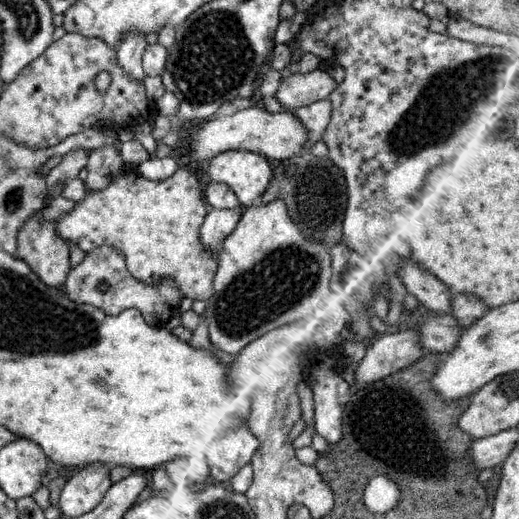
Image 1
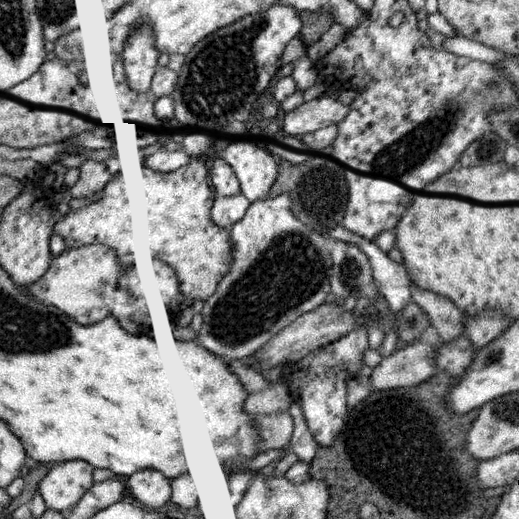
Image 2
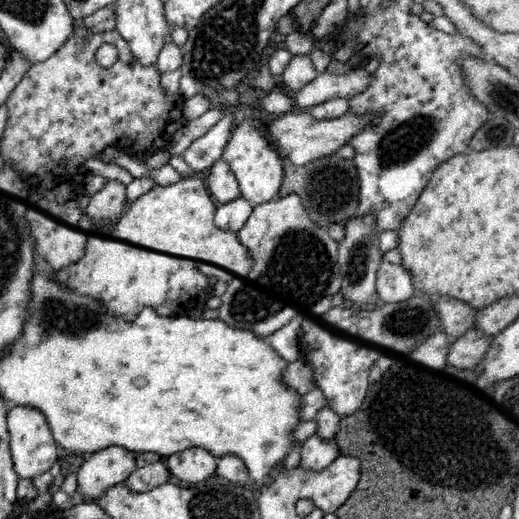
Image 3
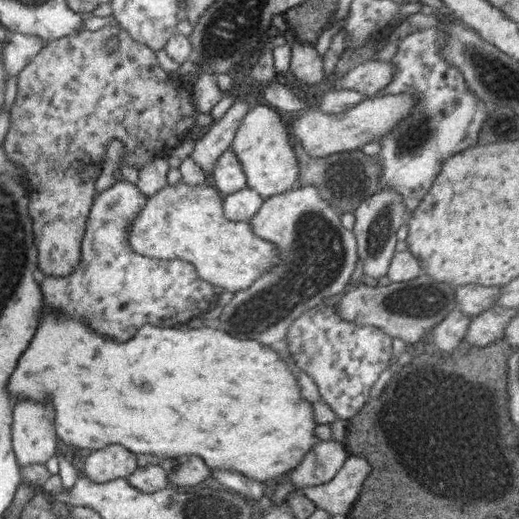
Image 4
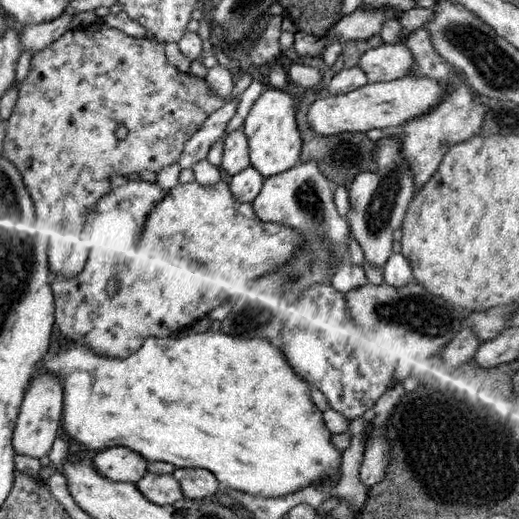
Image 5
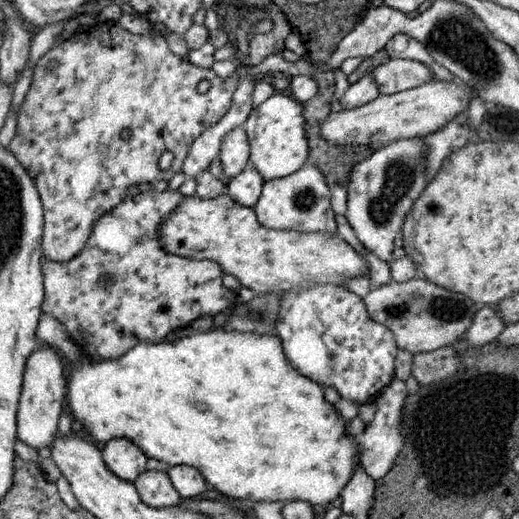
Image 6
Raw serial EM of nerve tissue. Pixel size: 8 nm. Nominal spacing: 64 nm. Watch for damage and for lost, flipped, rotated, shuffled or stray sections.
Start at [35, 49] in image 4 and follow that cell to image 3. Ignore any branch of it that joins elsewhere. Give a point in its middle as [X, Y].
[16, 68]

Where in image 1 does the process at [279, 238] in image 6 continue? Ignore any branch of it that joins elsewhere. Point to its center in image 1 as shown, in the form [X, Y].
[157, 224]

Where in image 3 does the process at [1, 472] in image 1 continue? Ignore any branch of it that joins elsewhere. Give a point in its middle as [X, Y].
[31, 442]

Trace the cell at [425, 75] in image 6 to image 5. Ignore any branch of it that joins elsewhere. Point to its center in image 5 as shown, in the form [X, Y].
[392, 62]

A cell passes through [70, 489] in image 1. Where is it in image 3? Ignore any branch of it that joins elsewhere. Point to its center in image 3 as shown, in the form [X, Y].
[113, 465]

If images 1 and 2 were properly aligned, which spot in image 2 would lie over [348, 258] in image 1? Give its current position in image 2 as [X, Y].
[343, 260]

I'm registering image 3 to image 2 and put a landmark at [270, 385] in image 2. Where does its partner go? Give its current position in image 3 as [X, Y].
[285, 362]

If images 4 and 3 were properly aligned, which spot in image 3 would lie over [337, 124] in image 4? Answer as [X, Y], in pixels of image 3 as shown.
[330, 127]

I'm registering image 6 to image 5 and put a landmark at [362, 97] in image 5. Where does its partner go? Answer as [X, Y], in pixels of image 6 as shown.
[361, 111]

